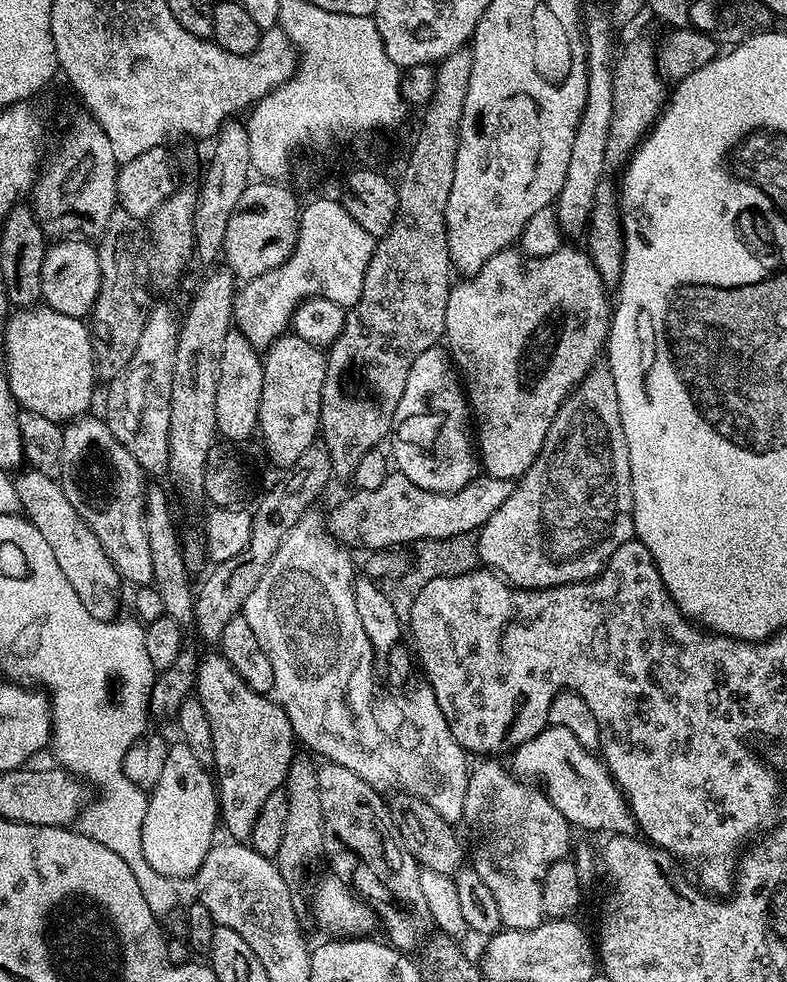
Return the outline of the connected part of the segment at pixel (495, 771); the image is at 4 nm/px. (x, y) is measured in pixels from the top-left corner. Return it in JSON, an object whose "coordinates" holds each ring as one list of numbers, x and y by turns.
{"coordinates":[[480,762,471,769,466,786,463,823,472,831,472,848,470,844,470,867,486,882,494,902,498,902,498,914,502,914,502,925,505,929,516,928,519,932,537,928,546,917,542,910,542,882,546,882,546,870,554,862,569,855,572,844,572,832,568,820,550,802,543,787,532,782,525,782,513,774,507,767,492,762]]}

